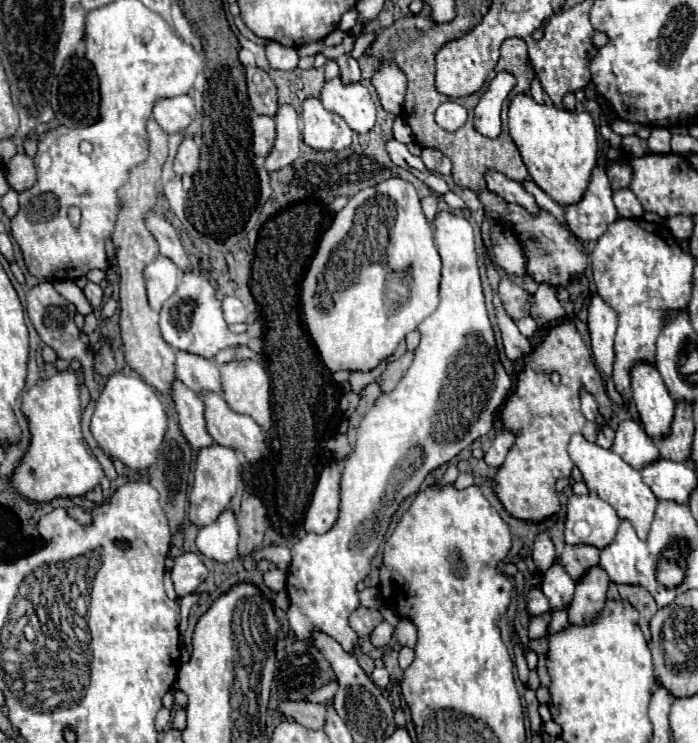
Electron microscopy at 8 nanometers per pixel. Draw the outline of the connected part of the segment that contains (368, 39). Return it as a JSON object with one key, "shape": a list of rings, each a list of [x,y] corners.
{"shape":[[[364,34],[362,38],[358,38],[358,40],[356,40],[356,44],[354,44],[354,48],[352,48],[352,52],[350,52],[350,56],[358,60],[358,58],[366,52],[366,48],[372,44],[374,36],[376,36],[376,34]]]}

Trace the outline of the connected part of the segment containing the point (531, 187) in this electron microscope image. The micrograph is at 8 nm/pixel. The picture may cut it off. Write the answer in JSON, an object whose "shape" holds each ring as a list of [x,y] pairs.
{"shape":[[[520,182],[520,184],[524,184],[524,188],[528,188],[528,192],[532,192],[532,196],[534,196],[534,200],[536,200],[536,204],[540,204],[540,208],[544,208],[544,210],[548,210],[550,214],[554,214],[562,224],[564,224],[564,210],[544,192],[544,190],[540,190],[534,182]]]}

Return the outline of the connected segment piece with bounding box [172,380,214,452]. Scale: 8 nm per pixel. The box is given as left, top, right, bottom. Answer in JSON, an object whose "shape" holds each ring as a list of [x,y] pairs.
{"shape":[[[180,380],[174,382],[172,400],[178,412],[182,434],[190,442],[190,446],[196,452],[200,452],[200,448],[208,448],[208,444],[214,444],[212,436],[208,436],[208,430],[204,428],[206,420],[202,400],[192,390],[188,390]]]}

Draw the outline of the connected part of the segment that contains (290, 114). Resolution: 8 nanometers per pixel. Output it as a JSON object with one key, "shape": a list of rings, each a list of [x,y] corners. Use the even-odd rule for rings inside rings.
{"shape":[[[280,104],[276,112],[276,144],[270,156],[264,160],[266,170],[278,172],[280,168],[290,166],[300,154],[300,120],[296,110],[290,104]]]}

